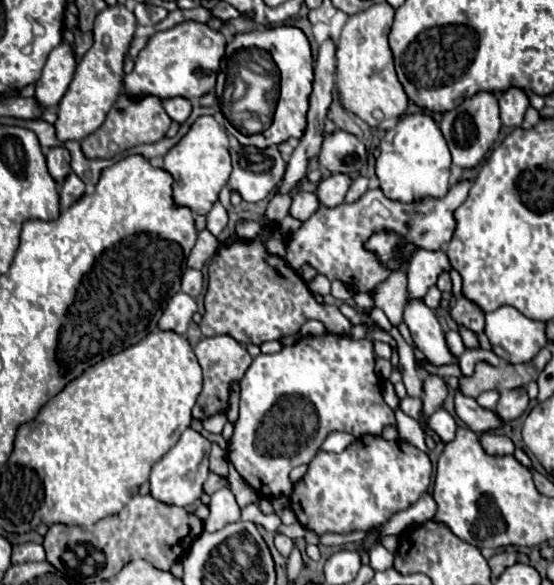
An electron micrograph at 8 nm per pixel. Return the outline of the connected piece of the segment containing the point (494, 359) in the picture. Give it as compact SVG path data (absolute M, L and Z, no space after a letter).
M475 347L475 349L465 349L465 353L459 357L459 367L463 371L463 375L473 375L473 367L475 363L479 361L485 361L489 365L499 365L501 359L493 353L493 351L485 351L481 347Z

